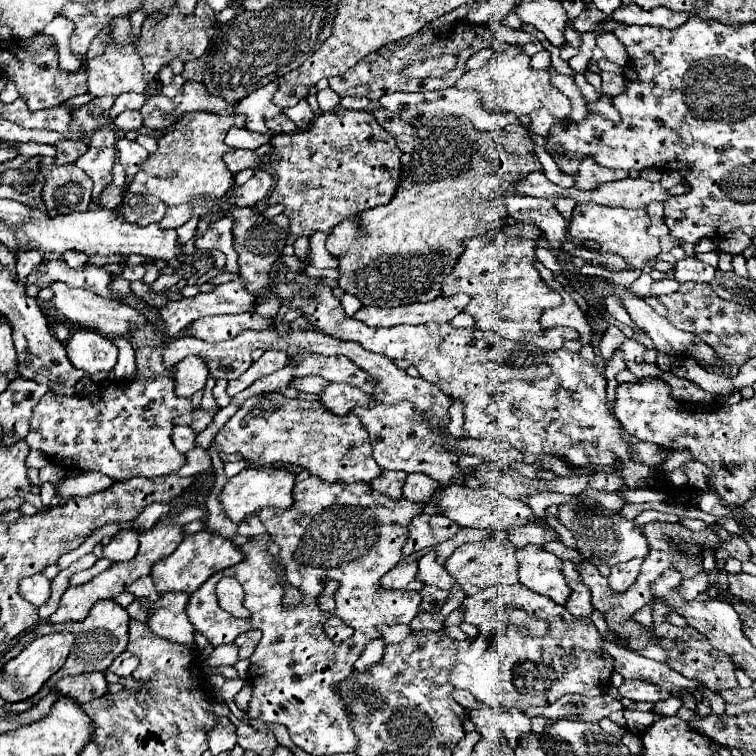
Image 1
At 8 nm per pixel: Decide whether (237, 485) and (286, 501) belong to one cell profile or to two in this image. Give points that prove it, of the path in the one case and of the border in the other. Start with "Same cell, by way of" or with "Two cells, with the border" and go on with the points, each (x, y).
Same cell, by way of (241, 481)

